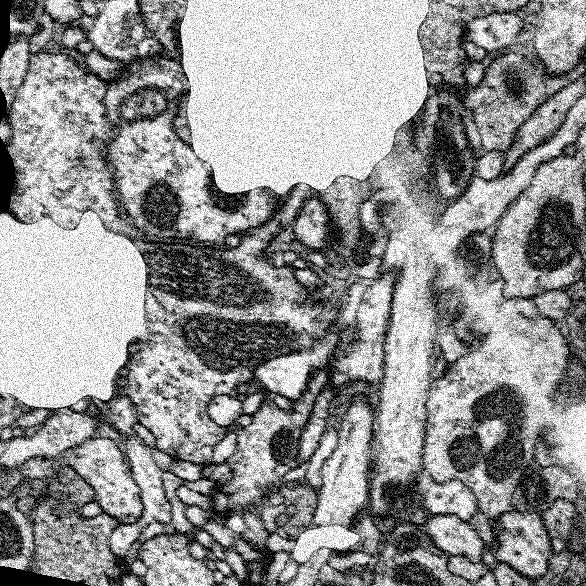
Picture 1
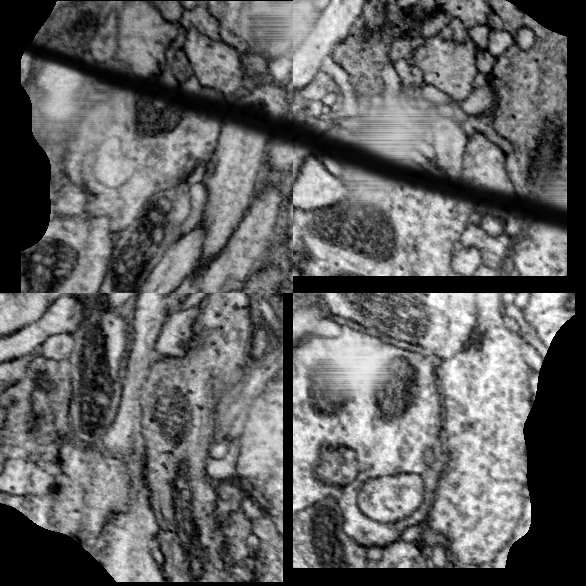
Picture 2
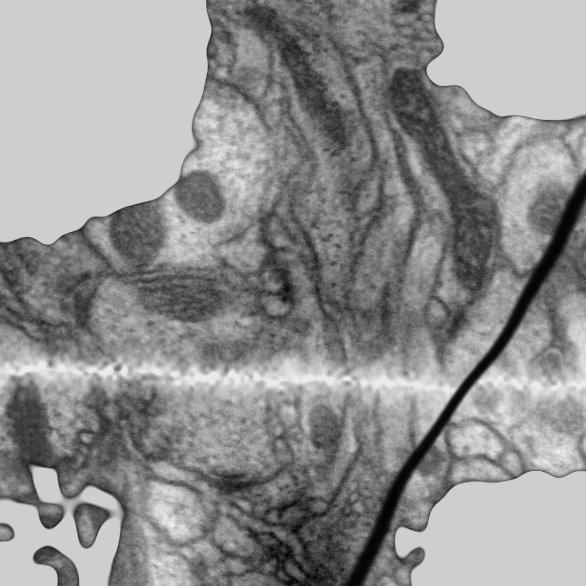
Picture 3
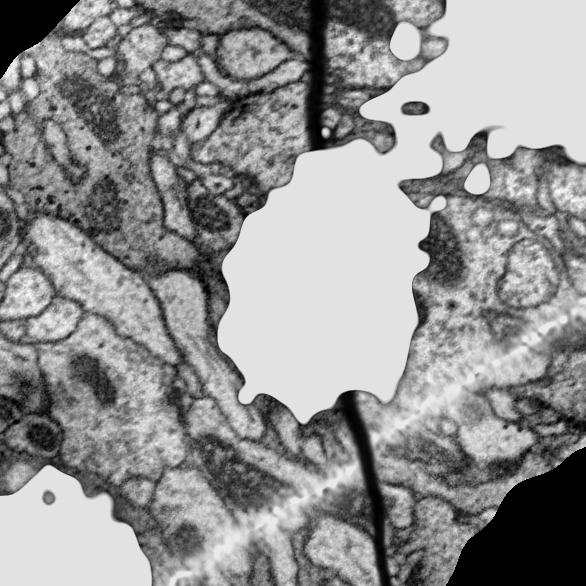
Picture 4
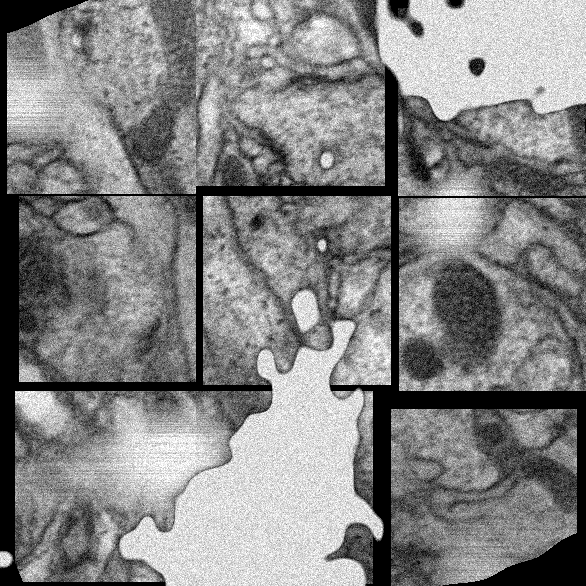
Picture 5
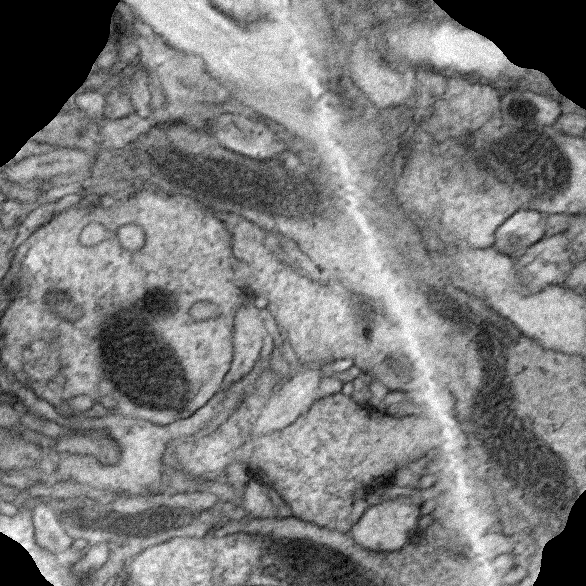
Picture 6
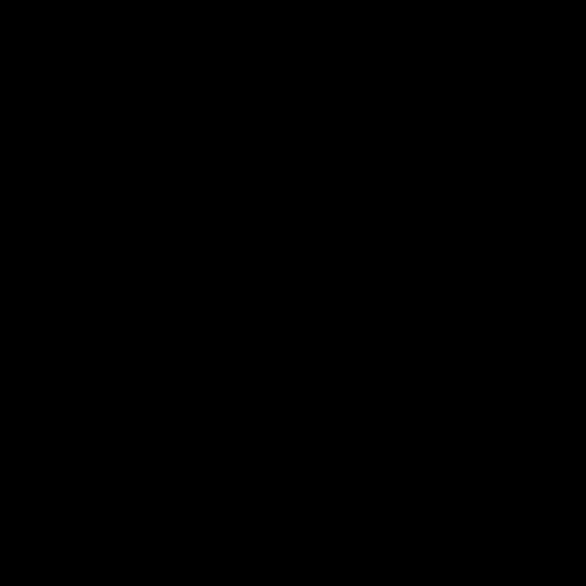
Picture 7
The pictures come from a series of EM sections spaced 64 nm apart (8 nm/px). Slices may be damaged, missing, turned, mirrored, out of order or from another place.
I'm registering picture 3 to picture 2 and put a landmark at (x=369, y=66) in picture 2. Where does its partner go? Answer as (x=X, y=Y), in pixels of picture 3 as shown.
(x=329, y=565)

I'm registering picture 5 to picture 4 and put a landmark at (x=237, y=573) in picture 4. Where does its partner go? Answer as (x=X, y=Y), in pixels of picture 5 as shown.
(x=125, y=525)

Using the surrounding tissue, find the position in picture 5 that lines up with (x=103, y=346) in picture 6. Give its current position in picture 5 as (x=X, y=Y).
(x=490, y=352)

